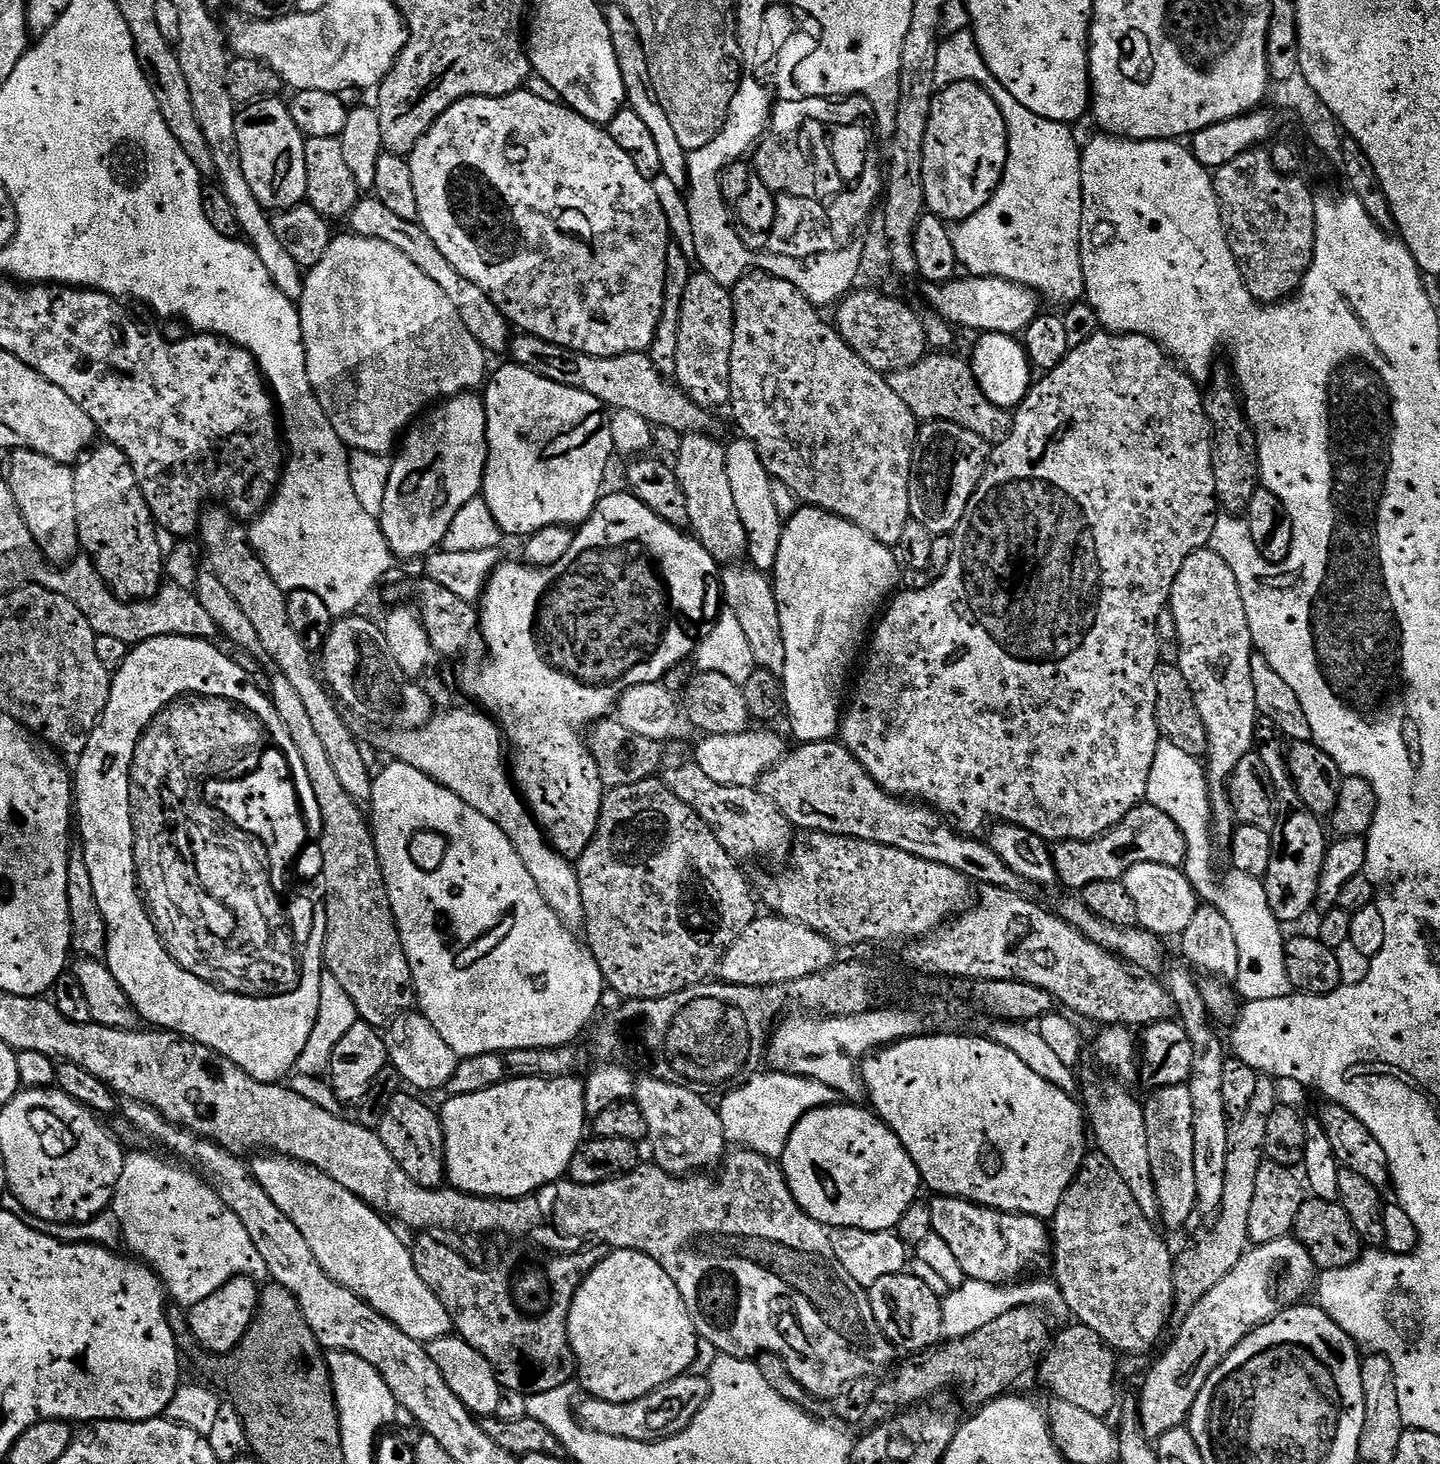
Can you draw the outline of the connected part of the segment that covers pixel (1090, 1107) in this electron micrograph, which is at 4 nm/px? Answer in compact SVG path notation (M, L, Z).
M1099 1071L1096 1072L1088 1072L1082 1076L1082 1104L1086 1109L1086 1120L1090 1125L1091 1135L1092 1132L1096 1135L1095 1147L1110 1160L1126 1185L1130 1186L1130 1191L1134 1194L1138 1206L1142 1208L1142 1213L1146 1214L1146 1218L1153 1222L1159 1221L1160 1203L1154 1184L1154 1174L1150 1168L1150 1142L1146 1142L1144 1105L1124 1089L1127 1087L1123 1083L1105 1078Z

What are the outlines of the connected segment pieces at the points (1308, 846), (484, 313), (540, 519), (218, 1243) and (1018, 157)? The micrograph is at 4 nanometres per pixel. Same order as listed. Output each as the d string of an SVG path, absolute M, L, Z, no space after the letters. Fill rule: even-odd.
M1269 763L1270 778L1276 787L1276 827L1272 838L1272 857L1267 876L1262 883L1270 910L1280 919L1281 925L1287 926L1300 920L1316 904L1319 878L1323 862L1330 847L1330 840L1324 837L1321 817L1314 815L1302 802L1298 790L1288 772L1287 763Z
M361 198L351 214L347 216L346 224L352 227L349 229L357 236L374 238L382 242L390 242L390 246L398 246L398 250L402 250L402 254L406 254L406 258L410 258L410 262L414 262L414 266L418 266L418 270L422 270L422 274L434 278L434 282L438 282L438 286L442 286L446 298L450 298L450 302L454 302L454 310L458 310L458 318L462 318L462 322L466 322L466 330L470 330L470 334L474 334L477 342L484 347L485 353L507 353L509 351L508 328L510 329L510 321L501 314L496 303L478 285L470 282L462 274L458 274L458 270L454 270L454 266L450 266L450 262L446 262L442 250L438 250L438 246L434 246L430 234L426 234L426 230L421 228L417 221L398 218L398 214L386 210L386 206L382 206L382 202L378 199Z
M507 362L498 369L494 376L489 377L482 392L484 409L486 410L486 422L488 423L488 461L484 467L484 485L482 497L489 504L490 512L497 522L498 529L505 537L524 536L531 537L532 533L543 528L555 528L557 526L579 526L590 518L590 514L596 509L596 503L600 501L604 484L604 475L608 472L608 459L614 456L614 445L612 443L612 422L606 406L594 394L586 394L586 390L571 388L568 383L559 384L550 378L539 375L532 368L523 368L515 362ZM531 472L544 472L540 480L544 485L539 488L531 484Z
M136 1152L133 1156L132 1153L125 1155L122 1178L118 1178L118 1186L112 1195L110 1209L121 1223L123 1243L128 1243L127 1251L147 1264L160 1277L167 1295L171 1299L173 1296L178 1303L184 1304L183 1306L202 1302L228 1280L238 1276L267 1277L266 1262L262 1262L262 1254L258 1254L254 1242L250 1242L246 1226L238 1222L235 1214L217 1198L216 1191L209 1188L199 1175L180 1168L175 1168L174 1165L167 1164L166 1161L159 1160L148 1152Z
M971 31L956 32L941 43L938 50L937 85L949 83L950 78L971 78L983 84L994 98L994 102L998 102L1008 131L1008 161L1000 185L975 214L959 221L958 227L952 233L952 240L956 244L957 261L963 267L965 264L969 268L967 271L972 274L1000 277L1029 286L1036 286L1040 280L1038 292L1045 301L1057 300L1060 304L1072 304L1075 300L1083 301L1084 279L1080 265L1084 205L1080 165L1081 141L1076 141L1075 134L1071 132L1073 129L1069 125L1047 120L1026 110L1026 106L1022 106L1022 102L1018 102L1018 98L1014 98L1014 94L1010 94L1010 90L1006 90L1006 86L1002 86L998 78L994 78Z

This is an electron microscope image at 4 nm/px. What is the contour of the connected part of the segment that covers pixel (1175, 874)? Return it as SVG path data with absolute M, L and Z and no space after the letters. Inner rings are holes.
M1136 864L1123 878L1122 883L1134 898L1138 910L1139 927L1155 932L1161 938L1187 933L1190 922L1196 916L1198 892L1180 868L1171 868L1165 864Z

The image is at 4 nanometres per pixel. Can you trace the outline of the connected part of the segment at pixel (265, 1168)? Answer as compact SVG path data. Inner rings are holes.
M260 1154L256 1161L251 1161L252 1176L270 1194L270 1198L302 1230L302 1238L314 1250L314 1258L342 1286L346 1286L355 1296L361 1296L378 1314L382 1314L394 1326L404 1332L412 1332L420 1324L420 1316L444 1316L446 1304L441 1297L435 1296L418 1278L418 1270L414 1266L411 1247L403 1244L394 1234L391 1223L376 1209L360 1200L350 1190L346 1190L338 1182L331 1180L324 1172L318 1171L310 1164L301 1164L299 1160L275 1154Z

